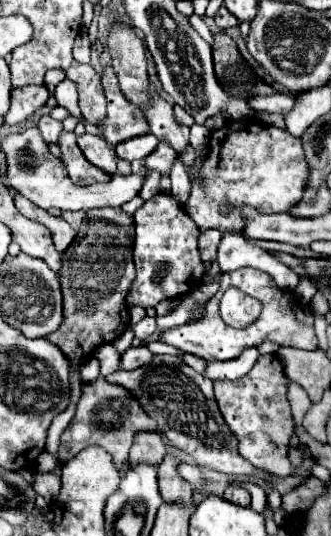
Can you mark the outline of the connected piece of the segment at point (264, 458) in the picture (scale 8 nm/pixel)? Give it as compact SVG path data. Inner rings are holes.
M261 355L255 367L237 381L213 381L215 399L225 423L239 437L239 453L257 469L273 473L277 477L293 475L289 463L289 439L295 423L287 401L289 379L283 373L283 365L277 355Z

